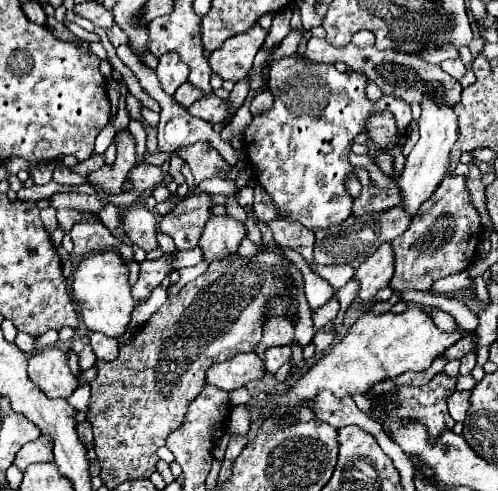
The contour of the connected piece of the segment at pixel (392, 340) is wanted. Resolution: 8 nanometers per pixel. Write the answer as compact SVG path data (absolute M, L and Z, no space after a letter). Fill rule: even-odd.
M408 308L402 314L362 314L356 324L316 362L294 380L294 384L284 390L276 390L268 396L268 402L262 406L262 414L270 420L276 420L278 428L298 422L290 412L294 408L304 408L306 402L312 402L322 390L330 390L336 398L346 398L354 394L366 394L366 388L372 388L376 382L394 378L408 370L422 372L426 370L436 356L440 356L448 346L452 346L462 334L456 330L446 334L438 330L432 318L422 308Z

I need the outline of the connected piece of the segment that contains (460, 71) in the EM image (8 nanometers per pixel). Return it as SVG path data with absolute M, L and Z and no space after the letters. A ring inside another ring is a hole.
M458 58L458 60L444 60L442 64L440 64L440 68L444 70L444 72L448 72L452 78L456 78L456 80L460 80L464 74L466 74L466 66L462 64L462 60Z

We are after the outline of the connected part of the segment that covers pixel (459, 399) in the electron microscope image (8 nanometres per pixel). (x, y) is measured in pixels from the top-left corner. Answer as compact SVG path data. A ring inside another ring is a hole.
M454 392L448 400L448 410L450 410L450 416L456 420L456 422L464 422L466 418L466 410L468 410L468 398L470 398L470 392Z

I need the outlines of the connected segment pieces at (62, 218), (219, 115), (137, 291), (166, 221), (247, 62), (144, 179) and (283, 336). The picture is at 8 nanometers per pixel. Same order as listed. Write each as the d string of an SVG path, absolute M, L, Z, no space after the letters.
M60 208L57 210L57 221L59 224L59 227L63 229L64 234L67 234L70 232L73 225L77 222L81 221L89 221L89 222L95 222L99 221L99 217L97 214L94 213L87 213L87 212L77 212L73 209L69 208Z
M206 96L206 98L200 98L196 100L188 112L192 116L198 116L210 124L216 124L216 122L222 122L228 118L228 110L230 110L230 102L228 100L220 100L218 96Z
M170 252L170 254L162 254L160 258L156 260L144 260L140 264L140 276L136 280L136 284L132 286L132 296L134 298L140 298L140 300L146 300L150 296L150 292L162 284L162 280L174 272L174 254L176 252Z
M210 194L190 196L162 218L160 230L174 238L178 250L192 250L198 246L198 236L210 216L210 206Z
M252 26L248 32L228 38L222 48L210 52L208 56L212 72L224 80L238 82L252 68L254 56L260 50L264 38L266 30L262 30L260 26Z
M138 164L126 176L126 182L132 184L132 190L140 190L140 192L152 188L160 180L162 180L162 170L160 166L152 166L152 164Z
M286 300L274 302L272 318L264 324L264 336L262 336L260 344L254 348L254 352L258 352L258 356L264 358L266 348L284 346L284 344L290 344L294 340L294 324L288 318L284 318L286 308L288 308Z

